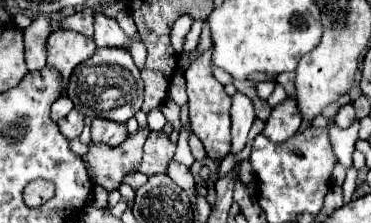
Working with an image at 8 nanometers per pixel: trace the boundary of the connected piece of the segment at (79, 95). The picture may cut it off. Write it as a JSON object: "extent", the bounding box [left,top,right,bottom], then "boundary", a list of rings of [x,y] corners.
{"extent":[67,47,143,123],"boundary":[[[103,47],[103,49],[97,49],[91,59],[75,67],[75,71],[71,73],[67,97],[71,97],[73,105],[91,119],[103,117],[103,119],[125,123],[141,109],[143,81],[141,81],[139,69],[135,67],[125,47]]]}

